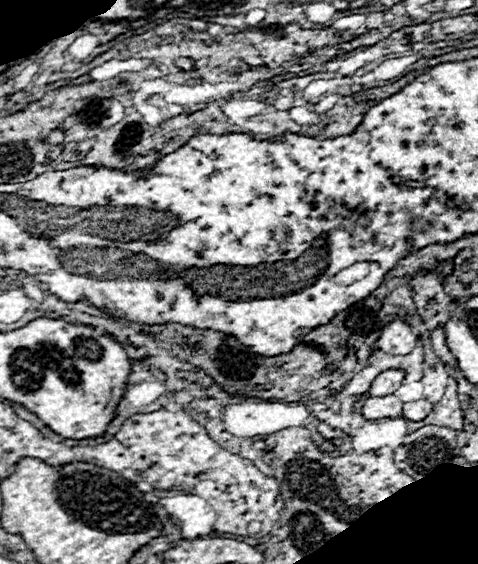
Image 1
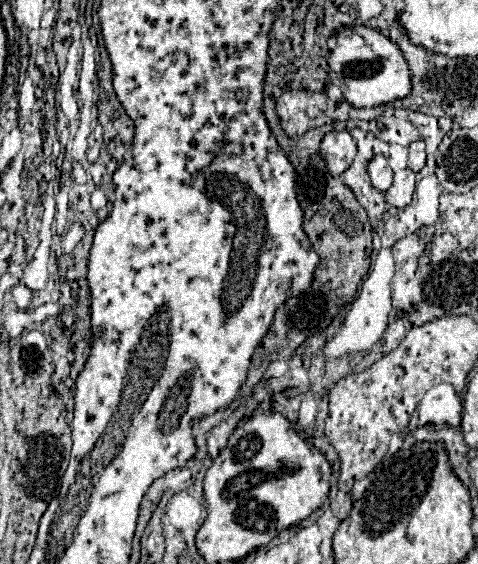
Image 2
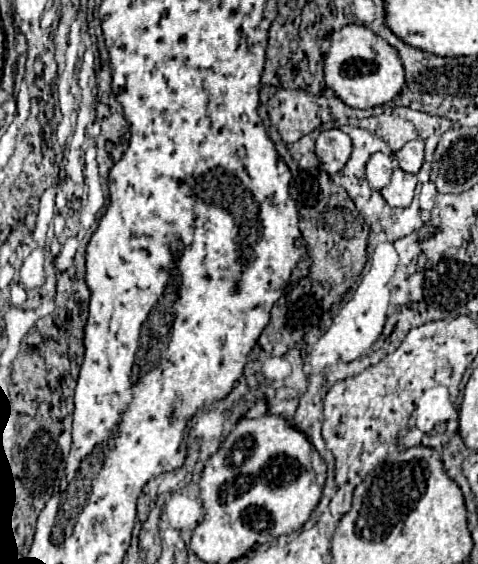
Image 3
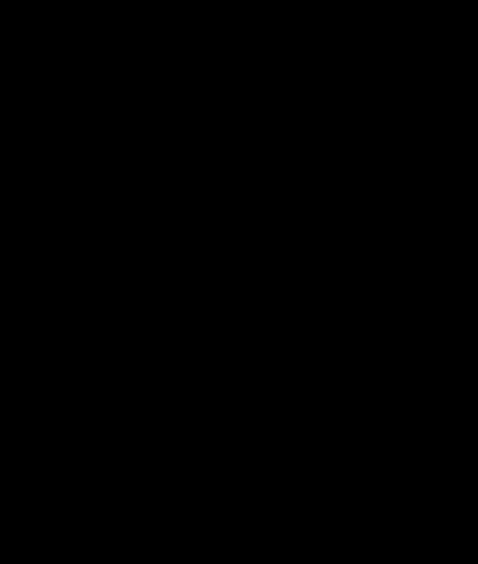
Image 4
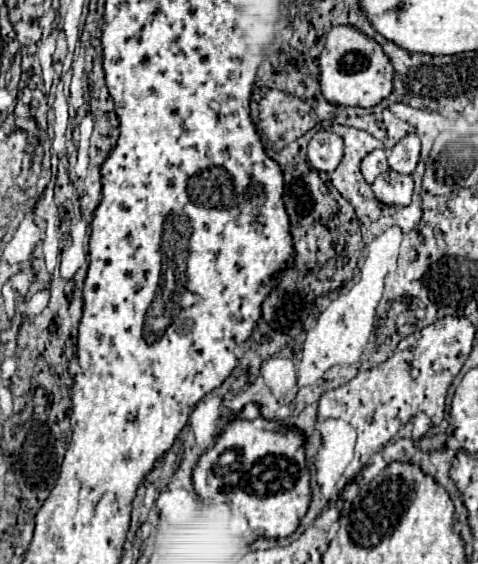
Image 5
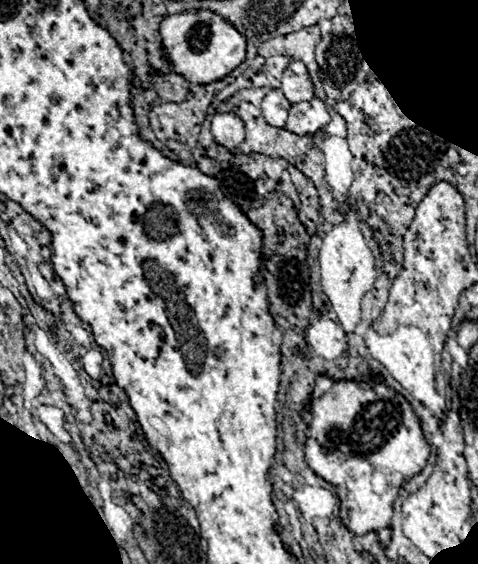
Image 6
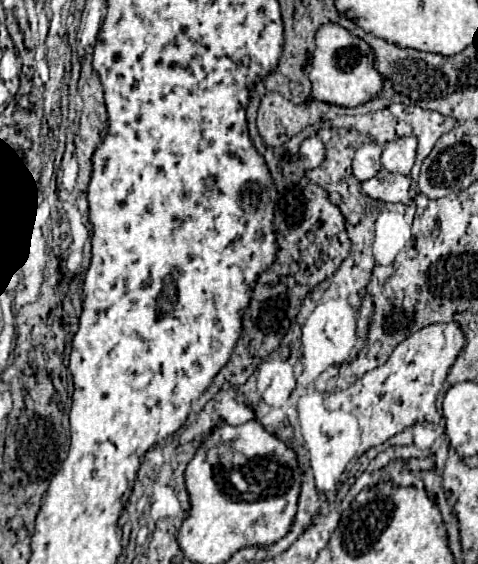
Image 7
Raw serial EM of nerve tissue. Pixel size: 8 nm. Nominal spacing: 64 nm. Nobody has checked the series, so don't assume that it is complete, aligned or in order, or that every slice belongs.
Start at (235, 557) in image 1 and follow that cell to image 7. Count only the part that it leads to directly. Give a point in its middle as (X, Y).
(468, 408)

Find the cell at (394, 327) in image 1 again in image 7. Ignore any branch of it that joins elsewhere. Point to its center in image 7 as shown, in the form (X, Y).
(312, 156)

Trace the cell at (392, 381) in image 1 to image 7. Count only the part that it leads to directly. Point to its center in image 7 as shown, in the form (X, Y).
(367, 162)

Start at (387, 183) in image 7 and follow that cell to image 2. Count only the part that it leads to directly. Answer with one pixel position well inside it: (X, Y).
(400, 195)

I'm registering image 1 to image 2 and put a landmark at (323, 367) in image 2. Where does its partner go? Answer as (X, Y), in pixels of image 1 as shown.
(187, 390)

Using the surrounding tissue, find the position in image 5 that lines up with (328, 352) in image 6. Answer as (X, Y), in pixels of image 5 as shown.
(270, 391)

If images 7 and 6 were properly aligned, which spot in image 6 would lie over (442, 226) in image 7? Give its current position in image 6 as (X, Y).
(371, 118)

